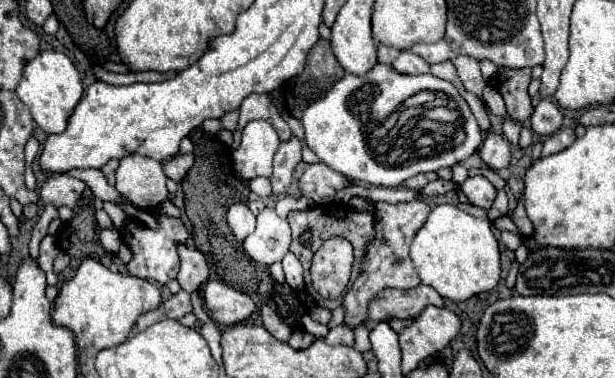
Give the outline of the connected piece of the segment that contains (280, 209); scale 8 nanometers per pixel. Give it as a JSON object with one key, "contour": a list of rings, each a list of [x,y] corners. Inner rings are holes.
{"contour":[[[284,196],[284,198],[280,198],[278,202],[276,202],[276,214],[280,216],[280,218],[287,218],[290,212],[294,212],[294,210],[300,210],[300,208],[310,208],[314,202],[312,200],[308,200],[308,198],[292,198],[292,196]]]}

